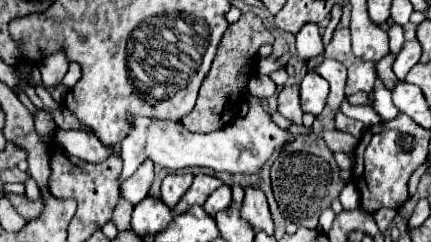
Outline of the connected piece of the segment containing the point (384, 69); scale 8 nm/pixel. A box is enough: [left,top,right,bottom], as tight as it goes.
[376,53,398,89]

